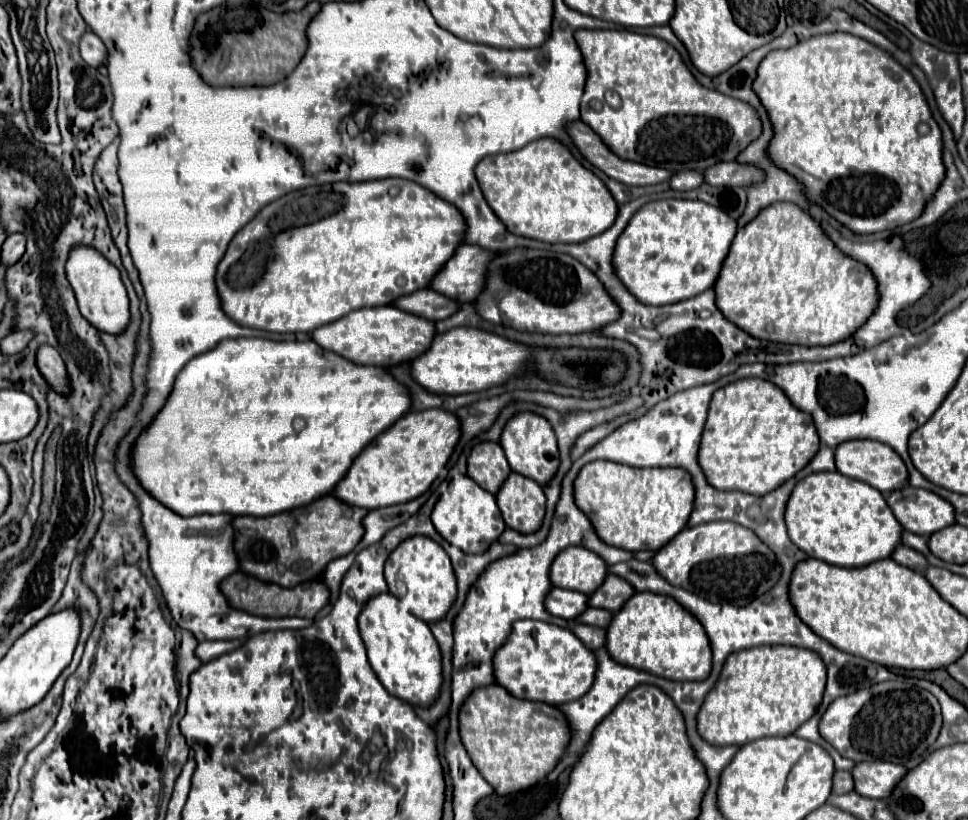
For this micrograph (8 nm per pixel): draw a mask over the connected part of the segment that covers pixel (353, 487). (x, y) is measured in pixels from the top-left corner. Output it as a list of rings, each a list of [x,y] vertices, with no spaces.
[[[443,409],[409,411],[379,433],[351,463],[347,477],[335,485],[333,497],[347,505],[377,509],[407,503],[425,493],[449,461],[459,439],[459,421]]]

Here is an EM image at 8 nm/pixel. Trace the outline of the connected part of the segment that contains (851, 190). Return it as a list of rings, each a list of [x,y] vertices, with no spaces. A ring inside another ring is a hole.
[[[829,33],[829,35],[811,37],[807,41],[801,41],[801,43],[793,45],[793,47],[789,47],[789,49],[771,51],[759,63],[757,77],[753,81],[753,91],[759,97],[759,101],[763,103],[765,111],[767,111],[767,115],[771,119],[773,137],[771,137],[771,141],[767,145],[767,155],[773,161],[773,165],[787,171],[791,177],[795,177],[795,181],[801,183],[803,193],[807,195],[811,205],[823,207],[823,211],[827,211],[833,219],[837,219],[841,225],[845,225],[853,233],[861,233],[861,235],[877,233],[877,231],[895,229],[895,227],[901,227],[901,225],[913,221],[915,217],[919,217],[925,203],[931,199],[931,193],[937,191],[939,183],[945,177],[945,165],[941,161],[941,149],[943,149],[941,129],[937,127],[935,119],[931,117],[929,105],[927,105],[927,101],[923,97],[923,91],[921,91],[919,83],[887,51],[875,47],[873,43],[869,45],[865,39],[859,39],[859,37],[849,35],[849,33]]]

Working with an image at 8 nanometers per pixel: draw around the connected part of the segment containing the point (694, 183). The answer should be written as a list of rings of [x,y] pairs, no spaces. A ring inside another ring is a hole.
[[[681,171],[677,175],[671,177],[669,185],[671,189],[675,191],[689,191],[689,189],[695,189],[703,183],[703,175],[699,171]]]

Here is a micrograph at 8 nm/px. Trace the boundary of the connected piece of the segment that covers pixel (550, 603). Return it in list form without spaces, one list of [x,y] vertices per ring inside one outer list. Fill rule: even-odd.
[[[551,587],[543,605],[555,617],[575,619],[587,609],[587,595],[561,587]]]

